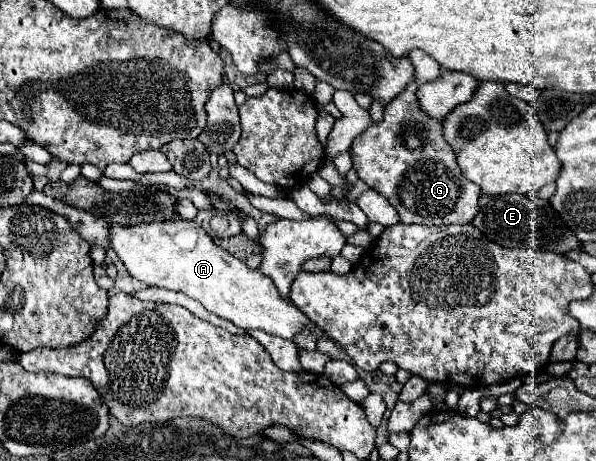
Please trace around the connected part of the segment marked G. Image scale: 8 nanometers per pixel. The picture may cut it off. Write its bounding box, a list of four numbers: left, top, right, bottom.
[351,48,481,224]

